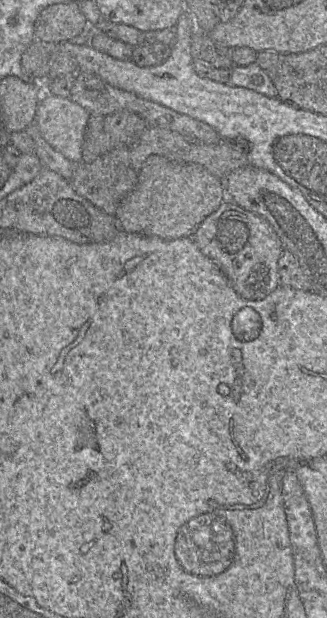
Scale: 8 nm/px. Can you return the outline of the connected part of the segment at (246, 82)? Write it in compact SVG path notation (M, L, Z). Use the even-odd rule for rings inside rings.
M256 62L245 67L233 66L229 83L226 84L247 88L268 98L278 97L273 82Z

